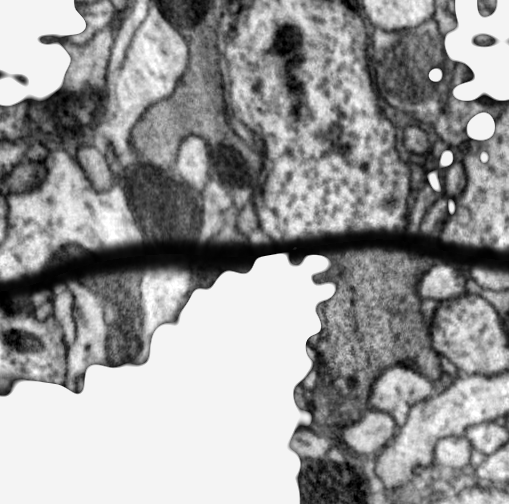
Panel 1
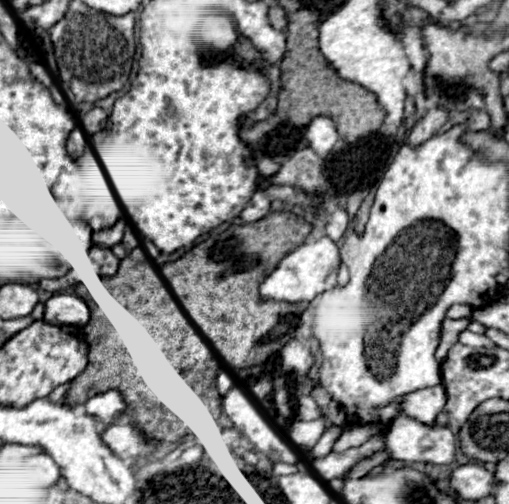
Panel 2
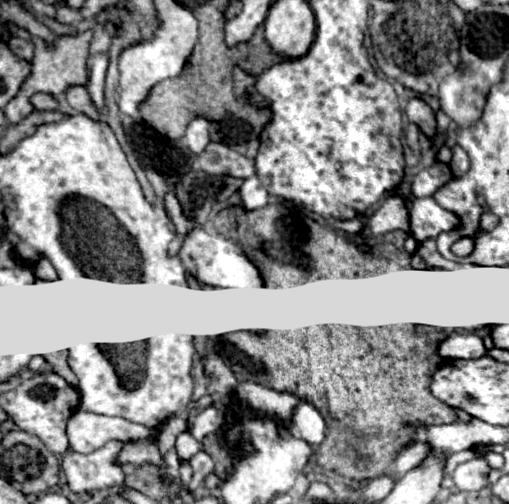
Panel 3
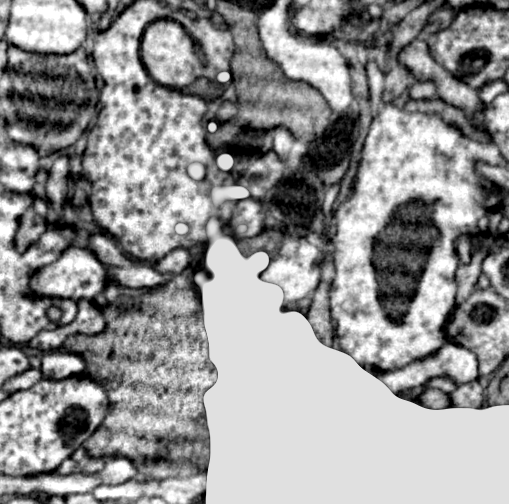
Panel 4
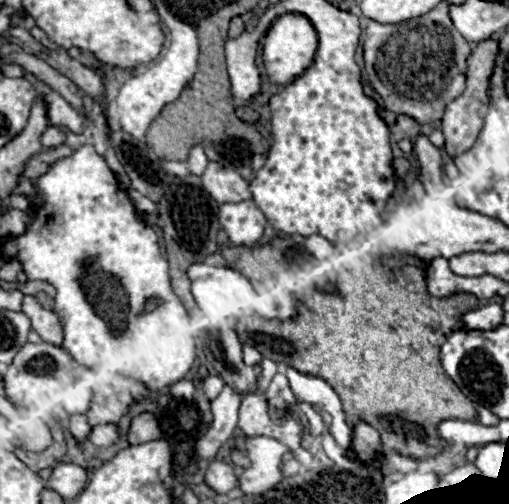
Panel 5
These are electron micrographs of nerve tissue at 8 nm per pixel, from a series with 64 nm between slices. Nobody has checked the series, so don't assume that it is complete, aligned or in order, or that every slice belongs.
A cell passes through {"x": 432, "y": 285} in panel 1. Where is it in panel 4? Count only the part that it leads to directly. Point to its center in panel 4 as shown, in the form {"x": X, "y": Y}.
{"x": 57, "y": 366}

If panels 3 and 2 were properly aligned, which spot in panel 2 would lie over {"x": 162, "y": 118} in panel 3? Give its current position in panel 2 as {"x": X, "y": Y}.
{"x": 355, "y": 126}

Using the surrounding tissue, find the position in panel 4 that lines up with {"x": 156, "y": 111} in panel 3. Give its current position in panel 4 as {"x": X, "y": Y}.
{"x": 320, "y": 109}

